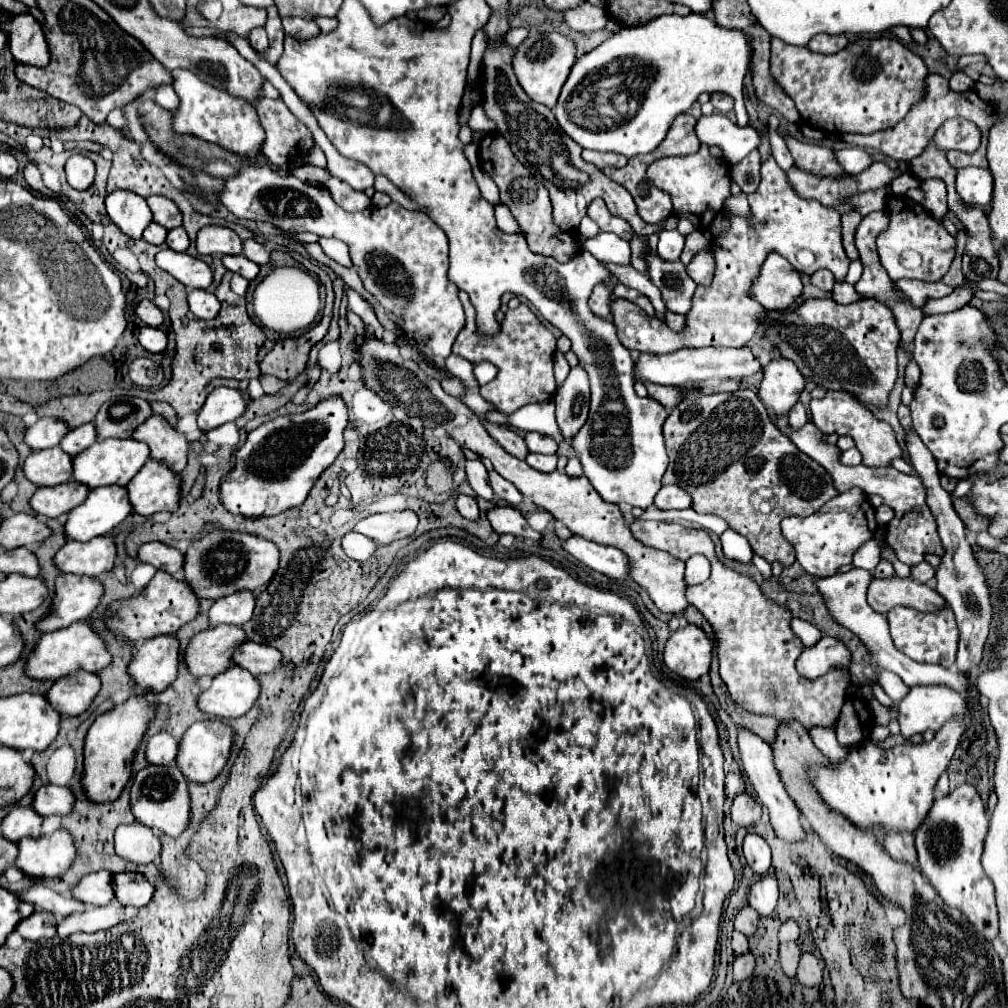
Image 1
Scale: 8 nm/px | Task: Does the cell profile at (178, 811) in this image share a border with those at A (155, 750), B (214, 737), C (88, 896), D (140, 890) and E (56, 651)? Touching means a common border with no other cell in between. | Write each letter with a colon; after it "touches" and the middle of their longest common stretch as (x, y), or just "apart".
A: touches (160, 764)
B: touches (181, 772)
C: apart
D: apart
E: apart

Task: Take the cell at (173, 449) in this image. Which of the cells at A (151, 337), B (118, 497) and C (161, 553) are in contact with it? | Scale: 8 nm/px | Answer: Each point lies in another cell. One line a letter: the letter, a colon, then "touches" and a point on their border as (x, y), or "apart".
A: apart
B: apart
C: apart

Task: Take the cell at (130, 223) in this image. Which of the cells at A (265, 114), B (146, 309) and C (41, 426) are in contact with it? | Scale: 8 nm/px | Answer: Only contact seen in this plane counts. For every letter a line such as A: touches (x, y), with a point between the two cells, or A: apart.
A: apart
B: apart
C: apart

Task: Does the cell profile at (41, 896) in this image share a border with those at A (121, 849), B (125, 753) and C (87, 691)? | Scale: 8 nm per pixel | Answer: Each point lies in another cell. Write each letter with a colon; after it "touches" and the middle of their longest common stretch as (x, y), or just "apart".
A: apart
B: apart
C: apart

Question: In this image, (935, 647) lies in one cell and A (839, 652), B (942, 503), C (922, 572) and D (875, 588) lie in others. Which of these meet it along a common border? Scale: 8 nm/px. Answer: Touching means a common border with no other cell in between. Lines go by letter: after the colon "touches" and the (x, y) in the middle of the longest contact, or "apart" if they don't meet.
A: apart
B: touches (957, 629)
C: apart
D: touches (915, 608)

